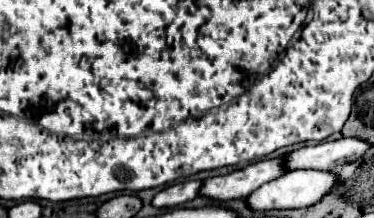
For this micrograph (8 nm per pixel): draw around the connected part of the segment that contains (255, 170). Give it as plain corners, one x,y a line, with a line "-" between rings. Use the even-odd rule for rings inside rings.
283,157
279,159
265,159
251,165
245,165
243,169
237,169
227,175
217,175
211,179
205,179
199,195
207,197
211,201
231,201
231,199
245,199
249,193
259,189
263,183
273,181
285,173

